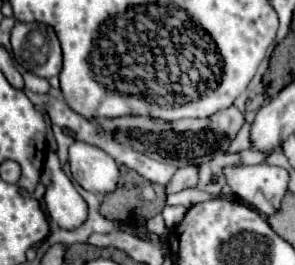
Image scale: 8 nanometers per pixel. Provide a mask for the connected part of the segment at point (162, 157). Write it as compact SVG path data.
M230 106L208 118L184 118L184 120L176 120L176 122L152 120L146 116L90 118L90 122L94 122L98 128L102 128L116 142L122 142L124 146L130 146L132 150L142 152L142 154L154 154L150 158L154 158L158 162L172 164L172 166L188 166L204 156L214 156L218 152L226 152L244 124L244 114L238 108Z

